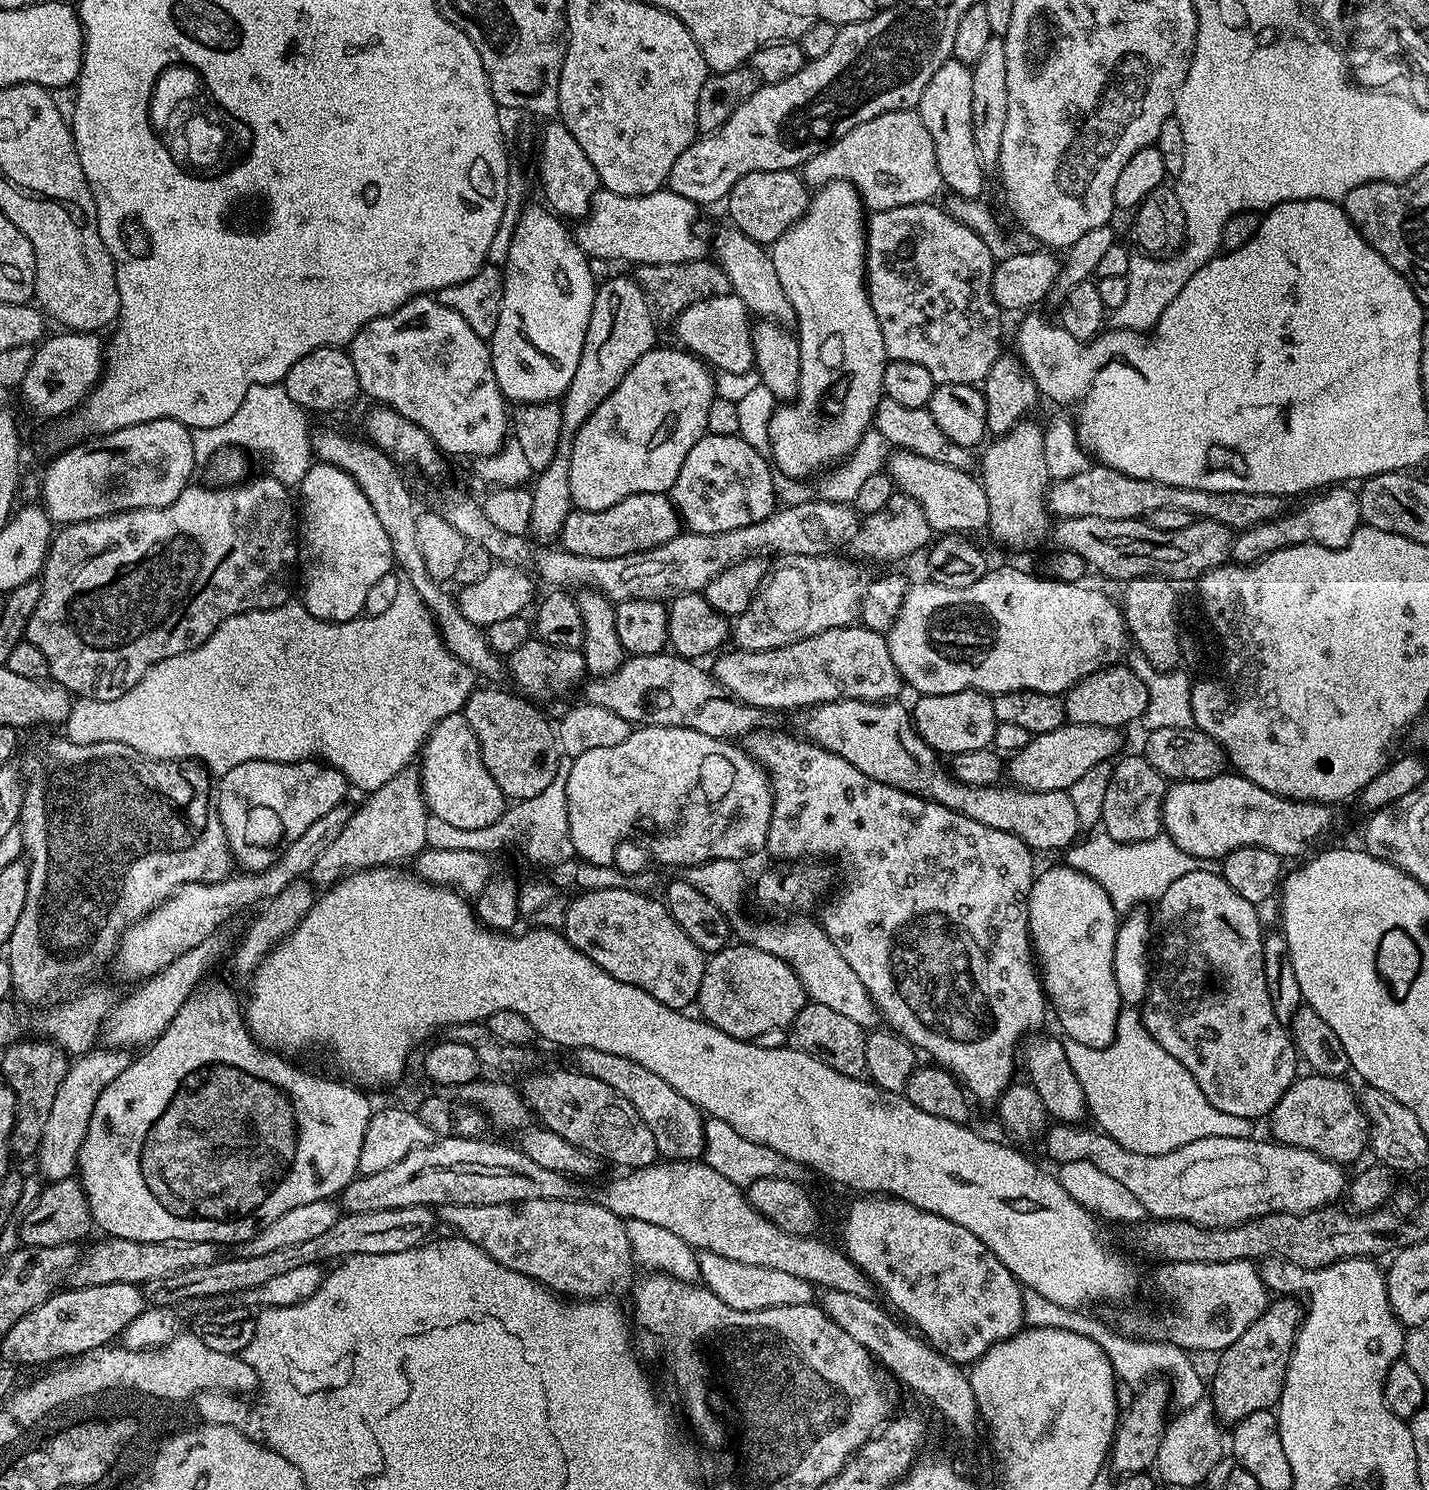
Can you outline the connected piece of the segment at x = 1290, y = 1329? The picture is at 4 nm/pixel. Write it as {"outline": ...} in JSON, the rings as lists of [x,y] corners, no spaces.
{"outline":[[[1276,1299],[1269,1303],[1267,1310],[1246,1330],[1246,1334],[1234,1342],[1234,1346],[1219,1353],[1217,1360],[1220,1361],[1216,1364],[1212,1384],[1210,1380],[1210,1399],[1217,1417],[1225,1425],[1234,1426],[1246,1418],[1246,1414],[1272,1410],[1279,1405],[1292,1348],[1296,1345],[1296,1331],[1300,1329],[1302,1308],[1292,1301],[1295,1299]]]}

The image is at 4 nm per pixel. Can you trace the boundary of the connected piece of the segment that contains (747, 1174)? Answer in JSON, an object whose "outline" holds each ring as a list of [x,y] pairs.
{"outline":[[[710,1118],[705,1121],[703,1159],[706,1164],[741,1188],[746,1188],[764,1177],[778,1177],[805,1186],[810,1184],[811,1178],[814,1178],[812,1168],[805,1163],[794,1162],[781,1152],[770,1150],[760,1143],[750,1142],[721,1119]]]}

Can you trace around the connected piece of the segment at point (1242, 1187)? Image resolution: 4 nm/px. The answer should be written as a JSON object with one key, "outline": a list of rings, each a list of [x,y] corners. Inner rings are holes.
{"outline":[[[1053,1123],[1042,1136],[1045,1154],[1056,1160],[1057,1165],[1075,1160],[1090,1161],[1098,1166],[1098,1170],[1102,1170],[1102,1174],[1110,1174],[1110,1178],[1122,1182],[1122,1186],[1126,1186],[1126,1190],[1130,1190],[1130,1194],[1142,1202],[1145,1213],[1158,1220],[1193,1220],[1204,1228],[1229,1228],[1232,1224],[1245,1224],[1247,1220],[1256,1220],[1275,1212],[1299,1216],[1302,1212],[1327,1208],[1335,1205],[1339,1201],[1336,1199],[1339,1196],[1341,1199],[1346,1192],[1345,1169],[1309,1149],[1292,1148],[1277,1142],[1267,1144],[1257,1138],[1198,1138],[1198,1142],[1190,1142],[1172,1152],[1149,1154],[1126,1150],[1105,1132],[1095,1127],[1084,1127]]]}

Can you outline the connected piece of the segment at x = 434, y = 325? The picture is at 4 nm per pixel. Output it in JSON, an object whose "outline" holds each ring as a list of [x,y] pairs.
{"outline":[[[428,294],[416,296],[412,300],[407,300],[400,308],[395,308],[388,316],[380,316],[366,327],[359,328],[356,331],[356,336],[352,339],[350,355],[354,362],[354,374],[358,374],[361,393],[365,397],[368,395],[370,399],[376,400],[372,402],[377,405],[390,407],[398,414],[402,414],[402,418],[422,426],[422,430],[426,430],[426,434],[430,434],[430,438],[436,443],[436,447],[440,449],[441,453],[447,454],[449,457],[452,455],[479,458],[494,455],[506,443],[506,437],[510,432],[510,412],[509,409],[504,409],[506,401],[504,395],[500,393],[498,382],[494,378],[492,349],[489,341],[482,339],[478,334],[474,334],[474,330],[470,330],[468,323],[458,314],[454,314],[454,310],[442,306],[439,299]]]}

